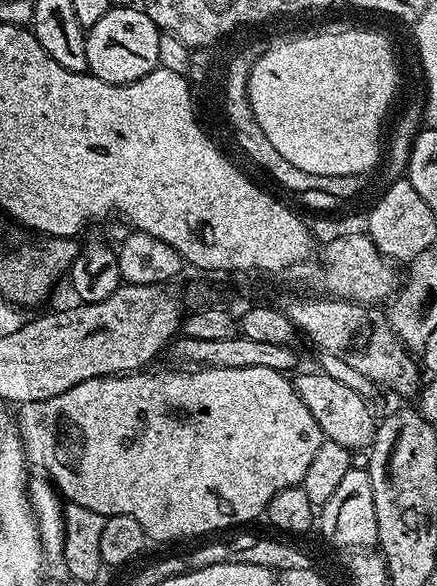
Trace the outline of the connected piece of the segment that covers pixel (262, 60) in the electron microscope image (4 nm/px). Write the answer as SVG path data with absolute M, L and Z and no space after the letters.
M353 27L350 31L321 31L318 35L301 35L298 39L289 39L286 43L277 43L270 51L258 54L253 60L253 67L249 70L249 104L253 110L255 121L259 129L275 145L275 153L279 153L295 169L304 169L307 173L316 175L359 175L364 176L378 166L383 155L383 128L386 126L385 114L393 103L393 94L397 91L397 63L393 60L393 51L389 43L377 31L360 31Z

